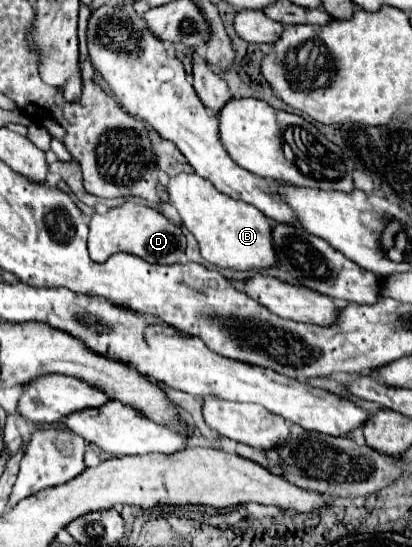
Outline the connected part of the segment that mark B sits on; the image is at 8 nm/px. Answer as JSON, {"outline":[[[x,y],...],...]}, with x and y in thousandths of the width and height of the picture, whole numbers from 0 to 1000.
{"outline":[[[437,316],[403,335],[413,371],[432,382],[447,415],[476,433],[490,470],[544,492],[650,492],[675,481],[660,444],[660,408],[612,375],[534,353],[505,327],[476,316]]]}

